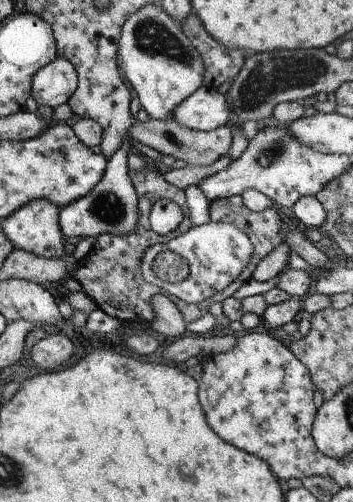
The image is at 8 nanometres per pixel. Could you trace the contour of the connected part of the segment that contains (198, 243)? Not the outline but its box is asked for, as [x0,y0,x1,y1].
[140,222,253,304]

